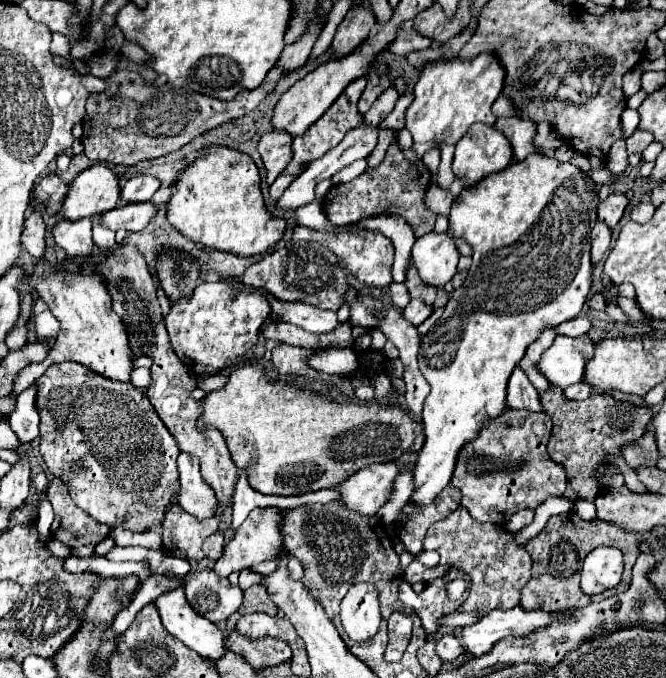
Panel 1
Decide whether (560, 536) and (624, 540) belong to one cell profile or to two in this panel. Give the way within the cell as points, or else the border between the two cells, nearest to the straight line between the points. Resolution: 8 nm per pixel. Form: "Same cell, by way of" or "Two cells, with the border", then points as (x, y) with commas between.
Same cell, by way of (592, 534)

